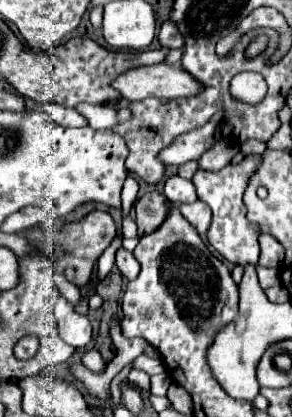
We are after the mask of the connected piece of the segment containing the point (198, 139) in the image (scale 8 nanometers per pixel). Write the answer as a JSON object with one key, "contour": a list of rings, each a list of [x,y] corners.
{"contour":[[[218,112],[200,130],[192,130],[192,132],[176,136],[170,146],[160,150],[160,154],[158,154],[160,162],[166,164],[166,166],[180,166],[180,164],[184,164],[188,160],[200,158],[202,152],[206,148],[210,148],[210,144],[214,142],[215,126],[222,117],[223,114]]]}

